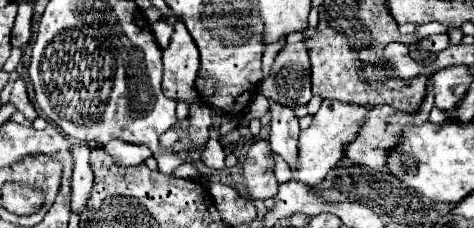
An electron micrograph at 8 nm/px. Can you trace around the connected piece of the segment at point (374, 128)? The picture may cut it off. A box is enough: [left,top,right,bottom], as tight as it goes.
[345,84,433,172]

